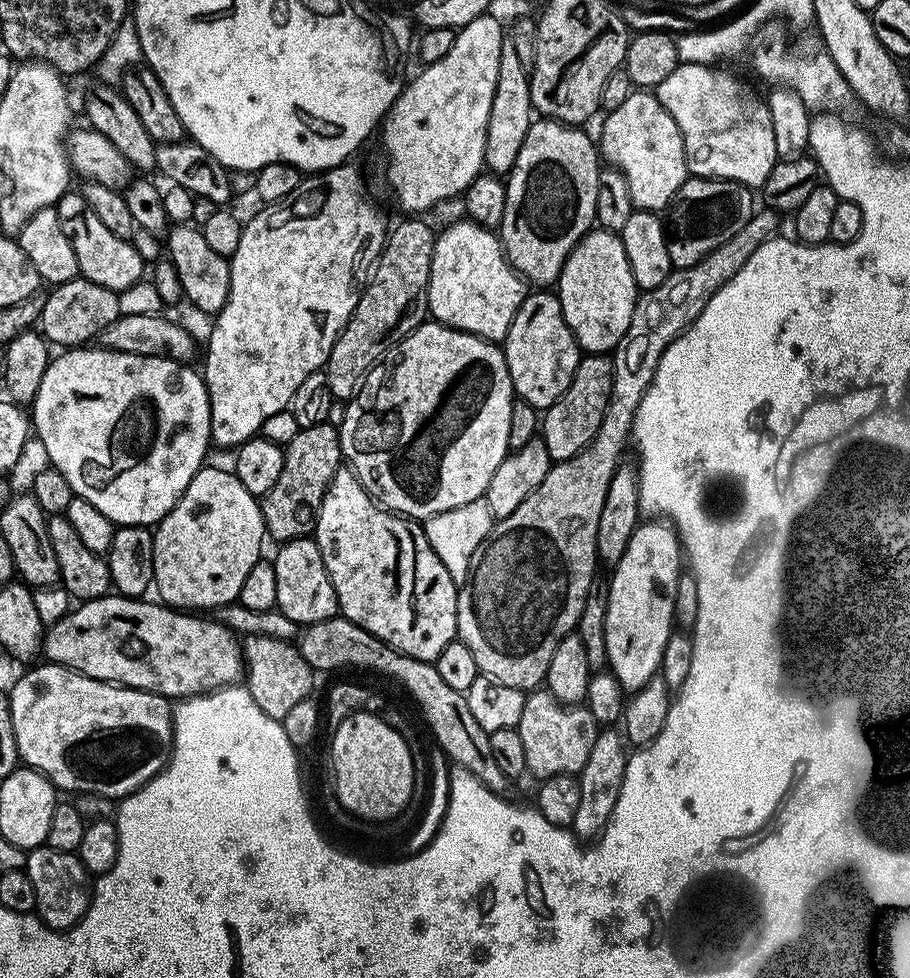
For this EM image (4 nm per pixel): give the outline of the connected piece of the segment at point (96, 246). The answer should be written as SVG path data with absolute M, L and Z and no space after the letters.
M69 190L54 207L58 214L58 222L62 222L66 238L70 238L70 246L74 246L74 254L78 254L78 266L83 279L98 286L106 286L117 294L145 279L146 261L142 258L142 254L138 254L131 240L118 238L118 234L113 234L102 223L102 218L98 218L98 214L90 210L90 202L86 202L83 194Z

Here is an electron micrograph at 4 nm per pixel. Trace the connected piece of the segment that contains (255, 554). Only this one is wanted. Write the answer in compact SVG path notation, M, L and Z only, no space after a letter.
M205 466L201 468L198 474L194 474L194 478L190 482L190 486L186 486L183 498L175 504L170 510L170 514L166 514L164 519L154 528L154 550L152 557L154 558L154 588L160 591L159 599L165 605L171 606L177 610L204 610L200 608L209 608L215 610L223 605L231 604L237 599L242 590L242 582L246 582L246 574L250 574L250 569L262 559L260 547L266 541L266 533L264 530L264 516L260 512L260 500L250 494L250 490L246 490L246 486L242 486L242 482L238 482L235 471L228 470L223 472L220 468L211 468Z

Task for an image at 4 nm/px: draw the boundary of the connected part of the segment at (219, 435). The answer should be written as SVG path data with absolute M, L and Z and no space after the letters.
M352 162L339 164L336 168L327 168L324 172L305 175L301 179L298 190L286 194L286 198L278 202L264 204L261 209L252 221L244 224L242 242L238 242L238 250L234 250L234 254L230 257L228 265L230 294L226 298L226 306L222 306L222 310L214 317L216 325L213 326L212 333L208 336L208 353L204 356L204 368L202 367L204 385L208 391L208 401L210 401L212 444L215 447L229 448L229 450L235 449L257 435L263 429L266 418L270 418L270 414L285 411L291 405L295 391L302 385L302 382L327 365L330 350L340 336L341 330L348 324L350 314L356 309L356 302L360 299L362 279L360 280L359 274L356 273L356 267L360 264L360 251L363 248L373 248L373 250L383 248L390 231L390 224L384 221L379 206L368 197L368 188L364 185L359 170L352 165Z

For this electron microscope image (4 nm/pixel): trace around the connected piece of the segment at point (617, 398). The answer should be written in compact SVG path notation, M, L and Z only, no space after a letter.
M767 206L761 207L761 209L761 212L760 209L753 211L750 222L746 222L746 226L742 226L742 230L738 230L738 234L734 234L734 238L726 238L726 242L722 242L722 246L710 250L710 254L706 254L706 258L702 258L697 264L689 268L673 270L666 278L666 282L662 282L662 286L658 286L652 292L640 292L637 295L634 314L630 314L630 326L612 356L612 369L614 370L612 397L606 406L606 414L604 415L602 426L598 426L598 434L594 434L592 441L581 452L574 454L574 458L555 461L551 470L546 474L546 478L542 478L542 486L538 486L538 490L534 490L534 494L530 494L530 498L526 498L526 502L522 502L522 506L518 506L518 510L514 510L514 514L510 514L501 520L496 520L492 525L492 533L482 542L482 546L478 546L478 550L474 550L474 558L470 558L470 574L466 578L466 582L459 585L456 593L456 635L462 643L470 646L470 654L474 654L474 662L478 666L480 675L488 676L502 686L514 686L525 690L536 690L544 684L544 675L548 673L550 658L554 658L554 650L558 650L558 642L562 642L562 638L566 638L579 625L582 606L586 602L586 594L592 589L593 580L597 579L596 543L598 542L598 520L602 518L602 506L606 503L606 490L610 490L610 478L614 478L616 468L622 463L623 456L620 455L623 454L624 447L627 444L629 447L632 423L636 417L636 411L650 386L650 382L654 378L654 374L658 370L658 362L662 358L666 346L670 346L670 342L677 340L695 322L698 314L702 314L702 310L706 310L706 302L710 302L710 298L714 298L714 294L718 294L718 290L722 290L722 286L726 286L726 282L730 282L730 278L734 278L734 274L738 274L738 270L742 270L742 266L746 266L746 261L750 258L750 254L754 254L754 250L758 250L758 246L762 246L779 233L776 231L780 228L781 217Z

